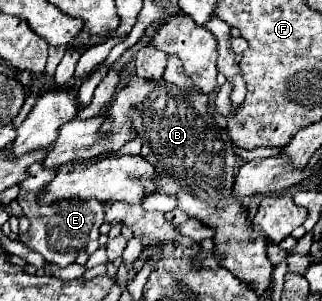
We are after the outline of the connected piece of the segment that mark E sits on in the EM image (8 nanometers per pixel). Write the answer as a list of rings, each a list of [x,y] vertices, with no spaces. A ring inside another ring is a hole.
[[[21,190],[17,196],[25,216],[29,218],[31,226],[29,232],[19,236],[19,240],[29,246],[31,250],[39,252],[47,262],[53,262],[57,266],[69,266],[75,262],[79,252],[87,248],[91,240],[99,238],[99,226],[105,222],[105,208],[97,200],[79,200],[79,198],[69,198],[69,200],[59,200],[55,204],[39,204],[35,192],[25,192]]]

